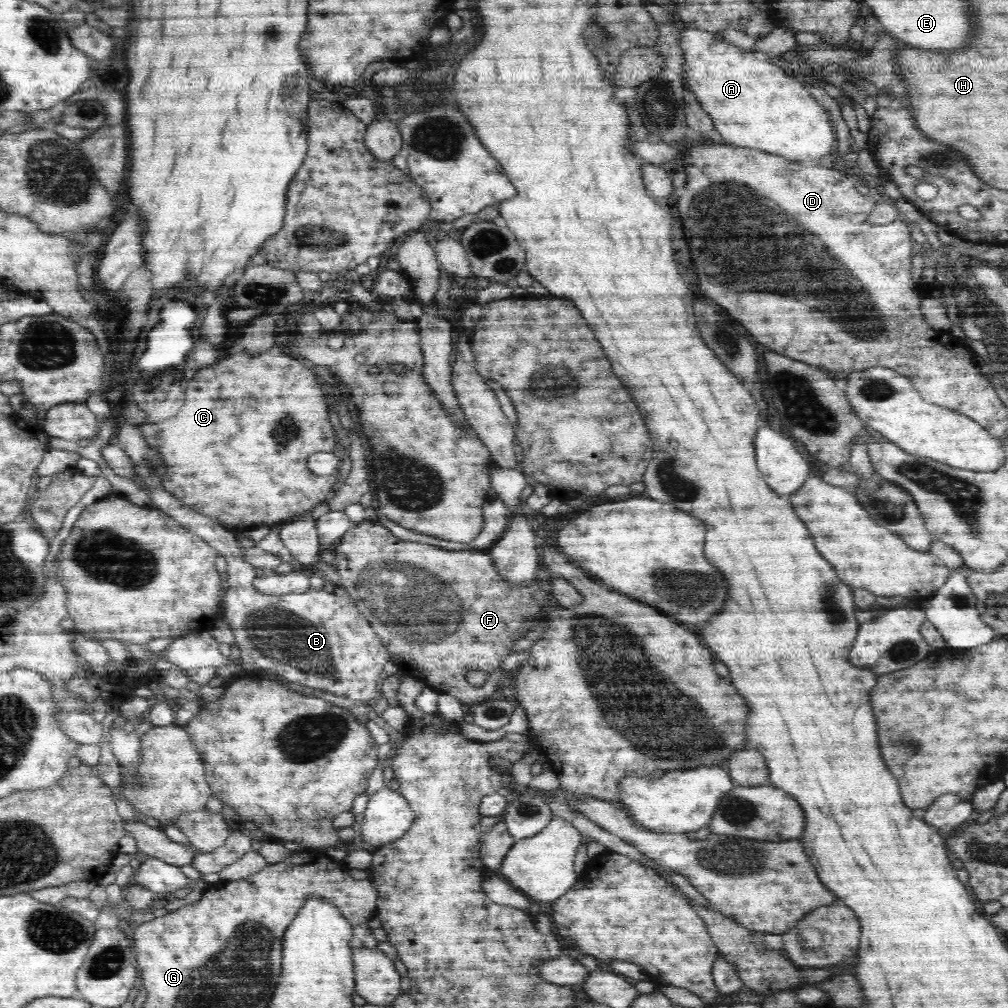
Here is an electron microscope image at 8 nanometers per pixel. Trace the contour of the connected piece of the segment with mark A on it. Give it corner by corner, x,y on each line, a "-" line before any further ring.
684,30
682,32
682,53
683,53
683,66
682,70
686,70
686,85
690,87
690,92
694,93
696,99
698,99
698,104
702,105
702,109
710,115
712,122
714,123
716,132
719,132
722,136
723,142
728,143
729,145
736,145
739,147
744,147
747,149
758,149
770,154
776,154
778,156
784,157
790,162
801,162
801,163
812,163
815,160
821,158
821,156
828,156
834,148
834,142
837,142
837,138
834,137
834,130
830,127
830,114
827,110
824,110
816,99
810,97
808,89
804,88
798,80
786,76
786,73
782,70
777,61
766,61
756,60
756,54
754,52
744,52
728,42
714,42
714,33
716,32
704,32
704,30

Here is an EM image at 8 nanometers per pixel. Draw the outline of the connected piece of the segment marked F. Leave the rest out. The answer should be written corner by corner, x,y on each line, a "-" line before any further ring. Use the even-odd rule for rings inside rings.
372,522
354,524
341,541
333,545
332,552
335,556
333,564
336,564
334,572
340,574
342,586
352,596
347,596
348,602
358,606
364,618
370,620
374,632
402,673
423,681
439,694
454,695
466,707
483,702
491,695
499,695
505,672
500,667
502,660
512,654
514,644
524,638
532,629
534,620
542,616
542,606
532,597
533,592
545,589
542,573
525,587
508,585
492,563
489,550
452,551
436,546
422,546
422,543
405,542
395,538
392,531
385,526
-
410,616
416,620
424,620
424,626
420,626
420,630
418,624
404,626
-
418,632
422,632
424,636
418,638
-
470,670
488,672
489,679
481,687
474,687
465,679

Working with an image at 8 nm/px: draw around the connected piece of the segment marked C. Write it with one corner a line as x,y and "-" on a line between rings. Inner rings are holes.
234,354
220,364
197,372
188,384
184,384
188,388
186,401
175,416
139,426
146,445
158,449
166,463
167,474
162,478
162,487
186,506
213,518
222,526
228,526
230,530
250,526
254,522
274,524
322,504
332,492
337,474
316,476
306,464
312,454
334,450
334,428
328,416
330,402
326,400
314,370
304,368
298,360
286,354

